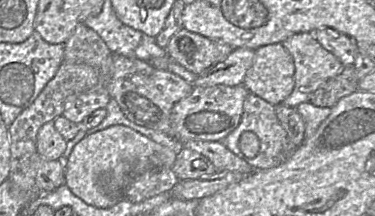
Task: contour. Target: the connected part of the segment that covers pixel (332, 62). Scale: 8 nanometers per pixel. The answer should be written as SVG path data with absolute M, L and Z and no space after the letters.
M308 32L294 34L281 44L293 58L295 66L294 88L282 102L284 106L296 108L308 102L315 90L344 67L337 57L325 50Z

